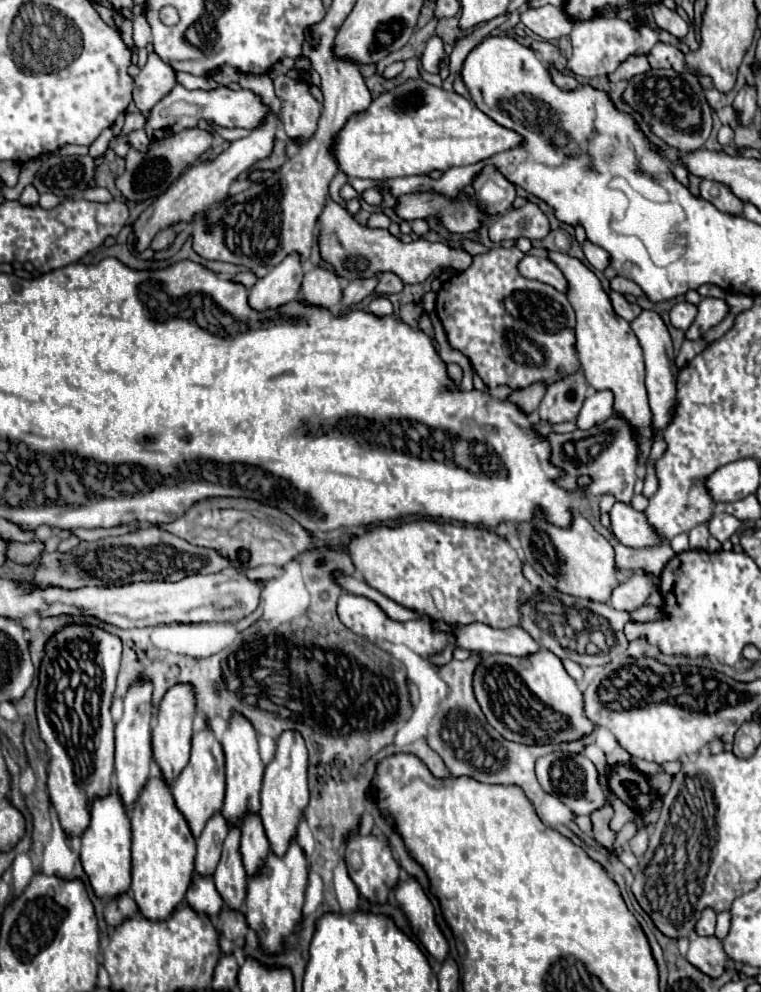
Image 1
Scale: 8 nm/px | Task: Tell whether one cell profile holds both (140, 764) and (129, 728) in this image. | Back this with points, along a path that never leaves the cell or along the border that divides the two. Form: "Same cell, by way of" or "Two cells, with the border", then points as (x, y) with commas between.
Same cell, by way of (140, 745)

